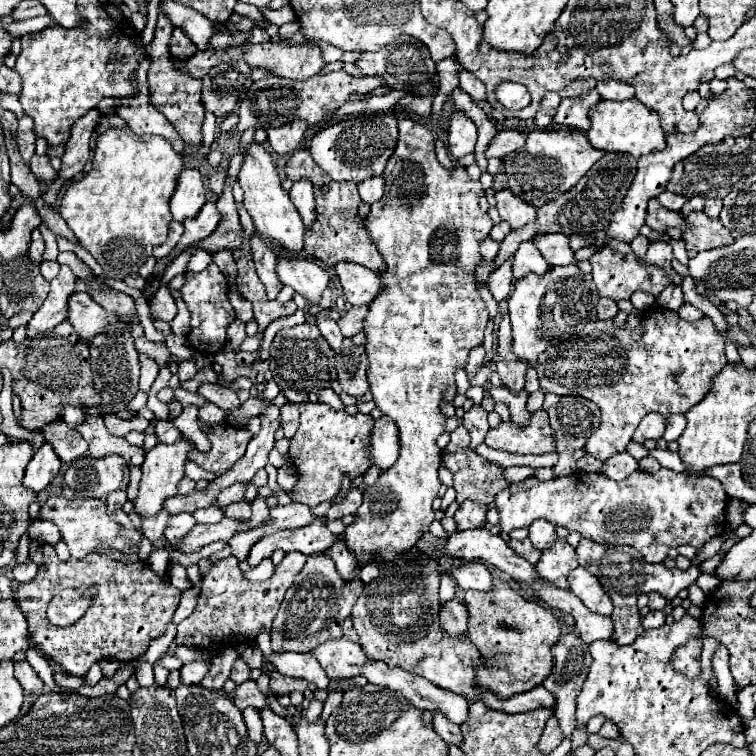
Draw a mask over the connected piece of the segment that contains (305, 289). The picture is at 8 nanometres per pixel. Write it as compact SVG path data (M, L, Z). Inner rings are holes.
M280 255L276 263L276 273L282 285L292 287L296 293L310 299L312 305L318 305L324 289L330 283L330 275L322 269L316 259L308 259L304 255L296 255L296 259L288 259L288 255Z

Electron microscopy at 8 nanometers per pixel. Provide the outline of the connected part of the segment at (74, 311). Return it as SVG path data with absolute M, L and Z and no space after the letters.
M76 293L70 297L68 321L76 329L78 337L88 341L94 335L106 331L106 327L116 321L116 315L104 311L104 307L100 307L88 293Z

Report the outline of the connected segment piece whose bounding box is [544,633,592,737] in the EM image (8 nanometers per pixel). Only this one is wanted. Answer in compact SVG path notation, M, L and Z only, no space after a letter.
M564 633L558 645L552 649L552 655L554 655L554 669L552 675L544 681L544 687L556 697L554 715L558 717L564 735L570 737L572 731L576 729L576 695L580 693L582 683L588 675L588 667L592 665L592 655L588 651L588 643L584 643L576 633Z

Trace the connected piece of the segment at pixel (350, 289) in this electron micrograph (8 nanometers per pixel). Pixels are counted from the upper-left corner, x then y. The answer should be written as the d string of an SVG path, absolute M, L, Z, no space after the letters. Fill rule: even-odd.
M338 263L336 271L350 305L358 305L358 307L368 305L372 303L376 293L384 291L384 283L380 283L380 275L368 271L362 265Z

